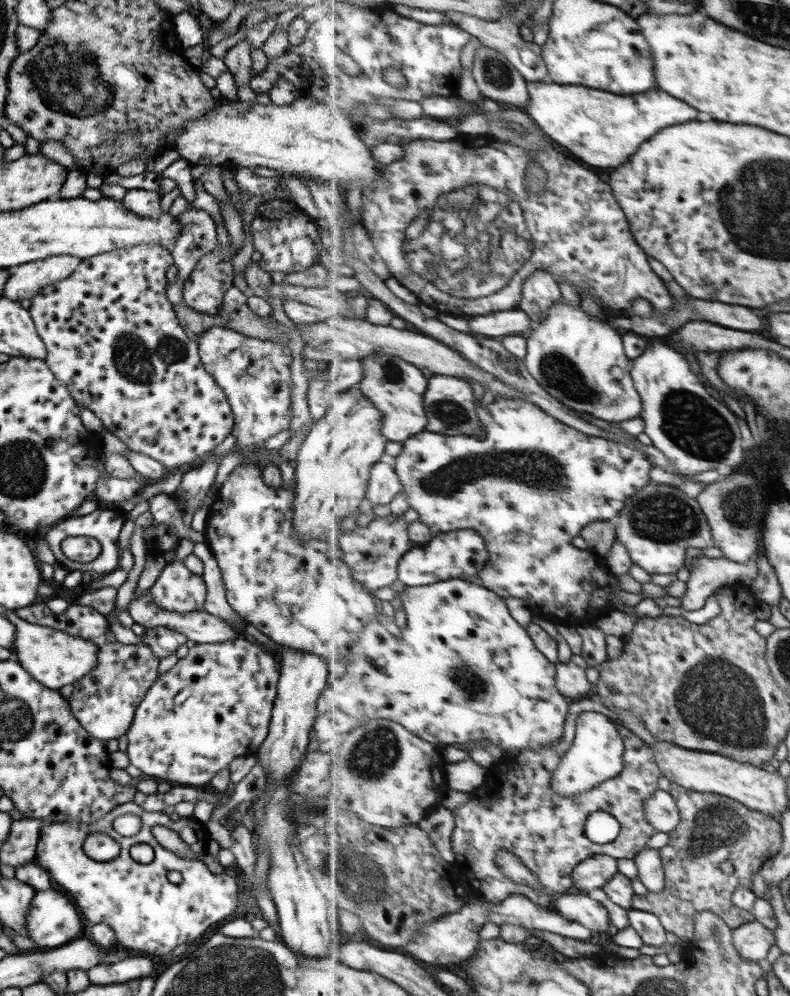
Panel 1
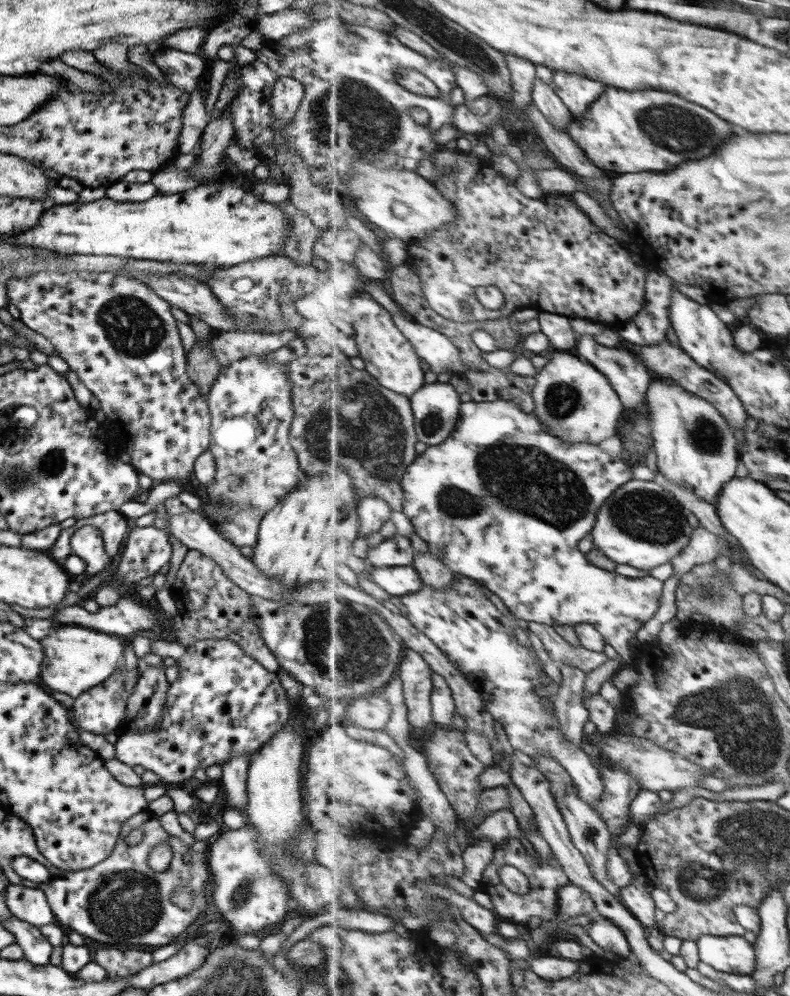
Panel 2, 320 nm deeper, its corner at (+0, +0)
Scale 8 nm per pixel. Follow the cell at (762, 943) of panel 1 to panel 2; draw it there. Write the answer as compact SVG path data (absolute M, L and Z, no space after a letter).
M703 935L698 947L700 961L717 971L752 976L757 969L756 945L741 936Z

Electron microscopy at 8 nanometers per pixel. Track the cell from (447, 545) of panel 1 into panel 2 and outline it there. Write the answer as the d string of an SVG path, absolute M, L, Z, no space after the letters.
M414 565L374 568L368 571L372 580L390 596L408 596L425 586Z

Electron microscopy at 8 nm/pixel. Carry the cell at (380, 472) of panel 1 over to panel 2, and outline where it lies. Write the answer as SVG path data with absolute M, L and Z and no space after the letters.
M369 496L361 499L358 504L361 541L367 538L371 532L379 532L381 526L387 520L391 520L392 513L390 504L380 496Z

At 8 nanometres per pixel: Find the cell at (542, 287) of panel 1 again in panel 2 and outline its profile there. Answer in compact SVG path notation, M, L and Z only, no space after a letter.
M541 311L540 314L538 319L541 322L541 330L549 338L554 350L577 350L579 335L573 330L571 317L547 311Z

